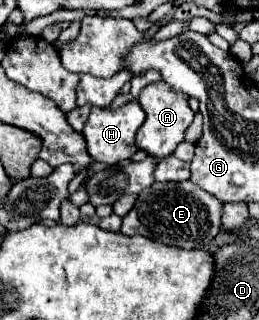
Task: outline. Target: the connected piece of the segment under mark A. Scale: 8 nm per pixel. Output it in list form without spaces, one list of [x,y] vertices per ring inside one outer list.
[[[158,81],[158,83],[150,83],[148,87],[142,89],[138,103],[142,105],[142,109],[146,113],[146,121],[136,133],[136,147],[154,157],[172,155],[176,145],[184,141],[184,133],[194,119],[194,111],[188,107],[186,95],[180,91],[172,91],[172,87],[168,87],[168,83]]]

